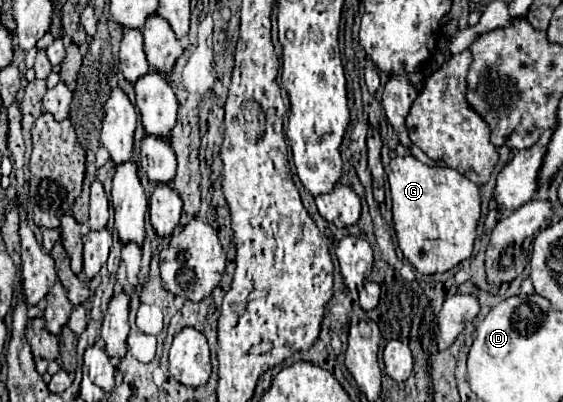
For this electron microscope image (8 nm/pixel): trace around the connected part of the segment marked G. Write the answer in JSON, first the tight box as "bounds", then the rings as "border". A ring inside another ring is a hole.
{"bounds":[390,155,480,275],"border":[[[412,155],[390,161],[392,215],[404,257],[424,275],[444,273],[472,255],[480,219],[478,185],[450,167],[432,167]]]}

